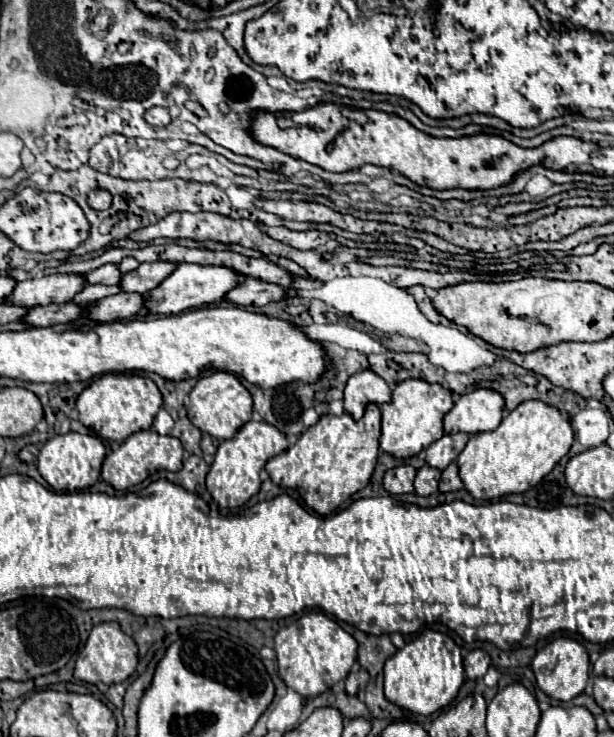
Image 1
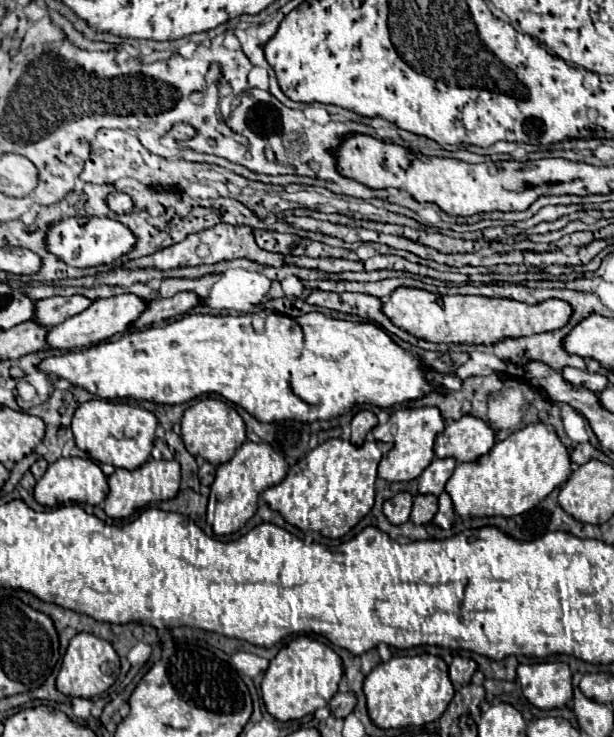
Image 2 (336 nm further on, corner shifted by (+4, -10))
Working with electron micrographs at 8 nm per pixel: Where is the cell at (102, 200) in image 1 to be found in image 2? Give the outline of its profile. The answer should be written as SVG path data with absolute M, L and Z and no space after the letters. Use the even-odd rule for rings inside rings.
M110 193L106 201L114 213L130 213L134 207L132 199L126 193Z

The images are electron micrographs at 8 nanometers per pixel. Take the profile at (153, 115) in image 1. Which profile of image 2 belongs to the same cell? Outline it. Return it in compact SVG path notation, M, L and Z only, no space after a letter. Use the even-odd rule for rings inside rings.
M178 123L172 127L170 135L176 139L176 141L186 141L186 139L192 139L196 135L196 129L188 123Z

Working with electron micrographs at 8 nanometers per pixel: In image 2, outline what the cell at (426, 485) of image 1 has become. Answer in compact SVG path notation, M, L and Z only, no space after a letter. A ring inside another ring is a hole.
M416 495L410 521L414 525L426 525L432 521L436 511L438 511L438 499L434 495Z

